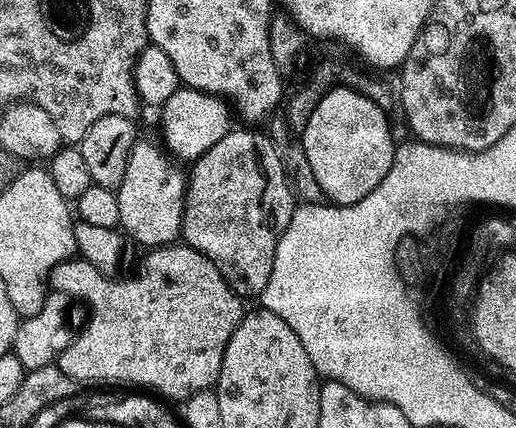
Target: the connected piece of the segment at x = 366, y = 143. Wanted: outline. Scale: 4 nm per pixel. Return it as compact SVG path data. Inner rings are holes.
M339 86L327 92L315 106L314 113L310 114L298 142L304 148L306 161L310 161L310 169L314 169L314 181L318 181L321 196L329 204L338 207L362 201L366 193L376 188L378 181L382 181L382 177L390 173L390 165L396 160L398 146L397 140L391 135L391 125L386 111L362 94Z

